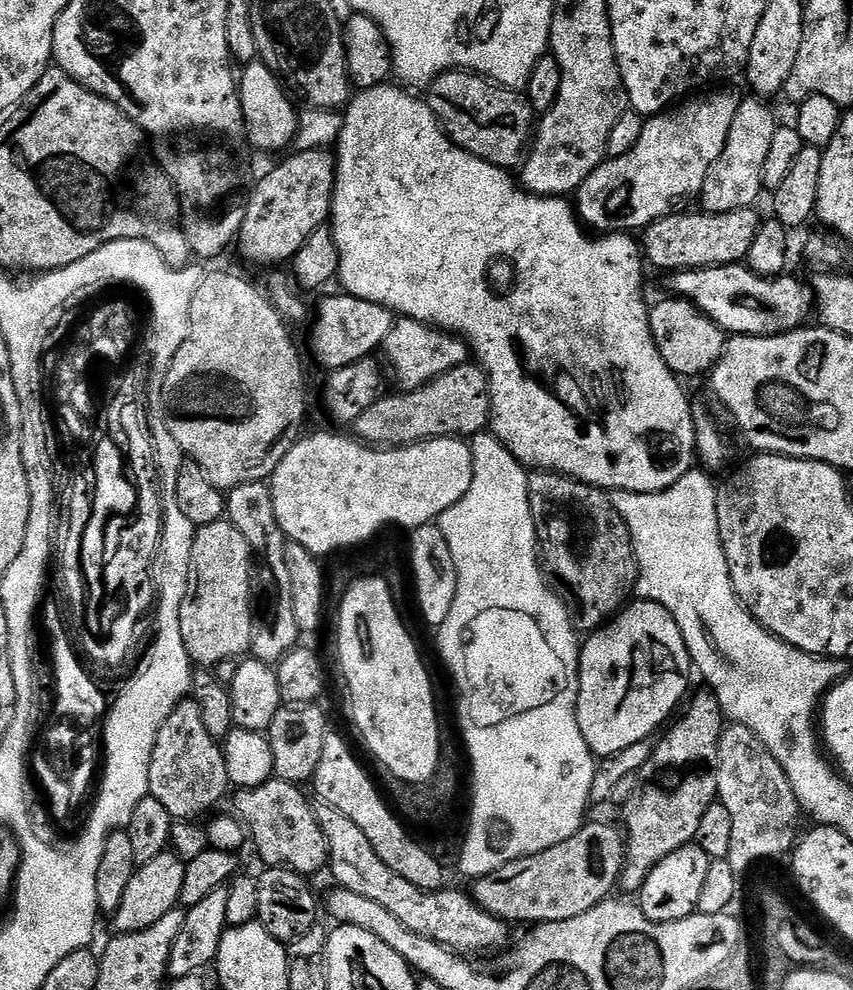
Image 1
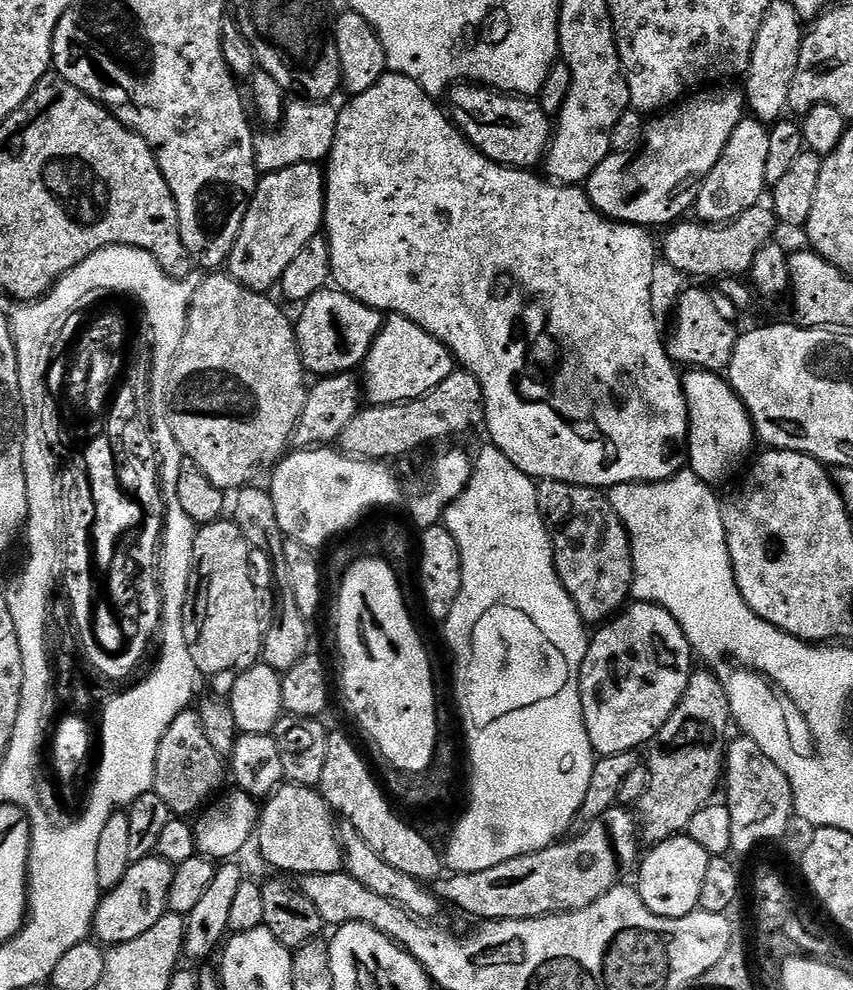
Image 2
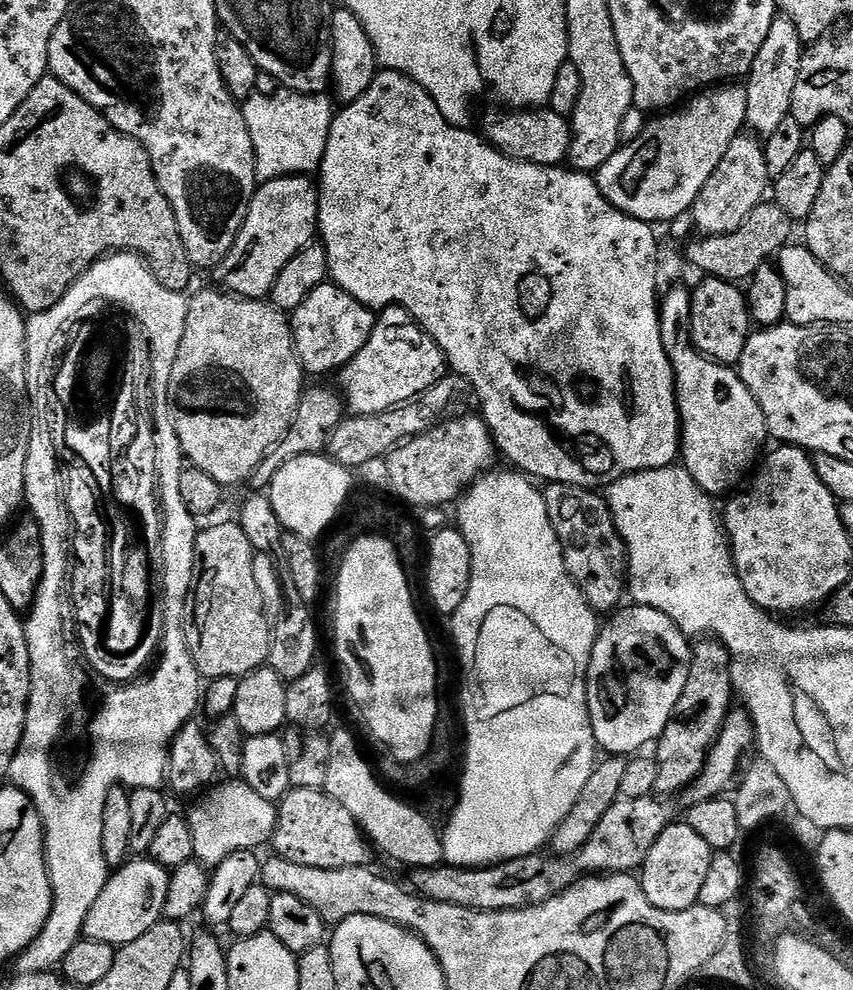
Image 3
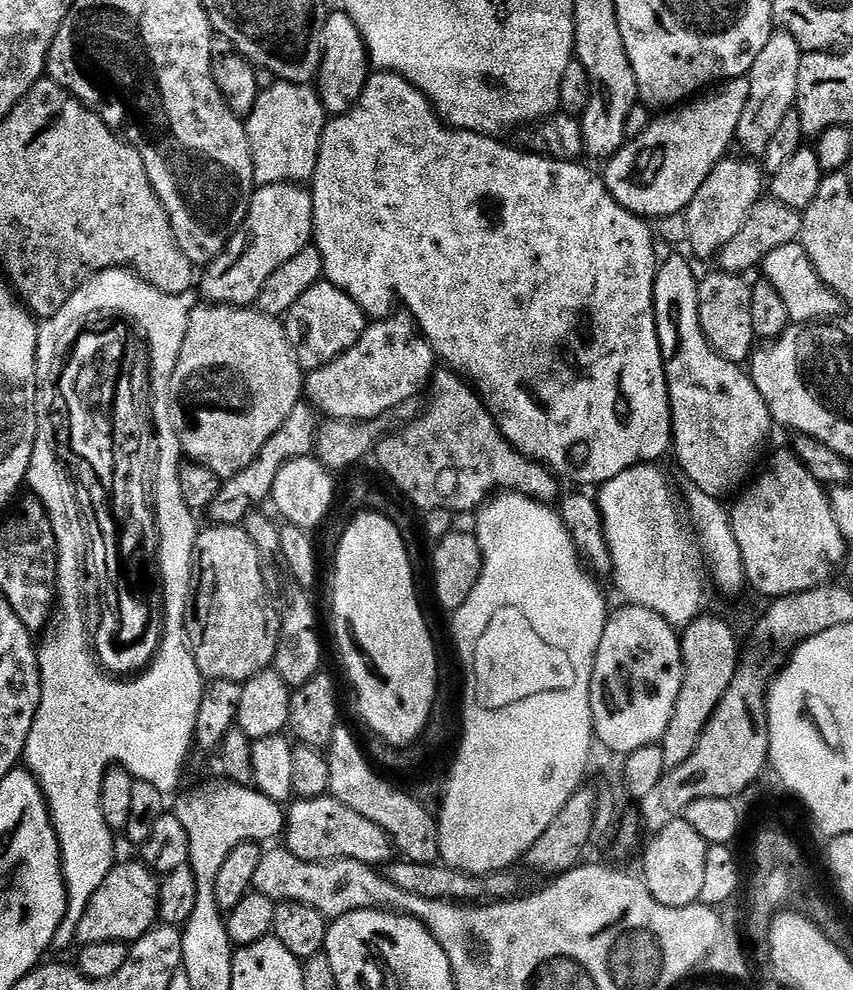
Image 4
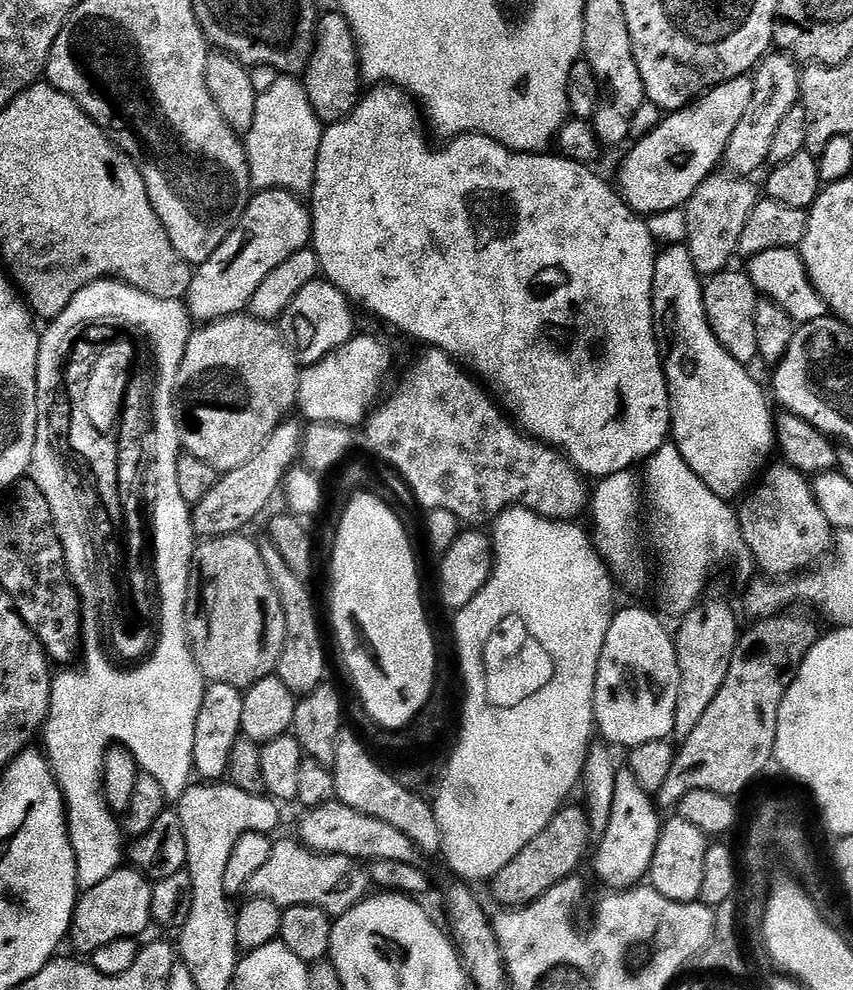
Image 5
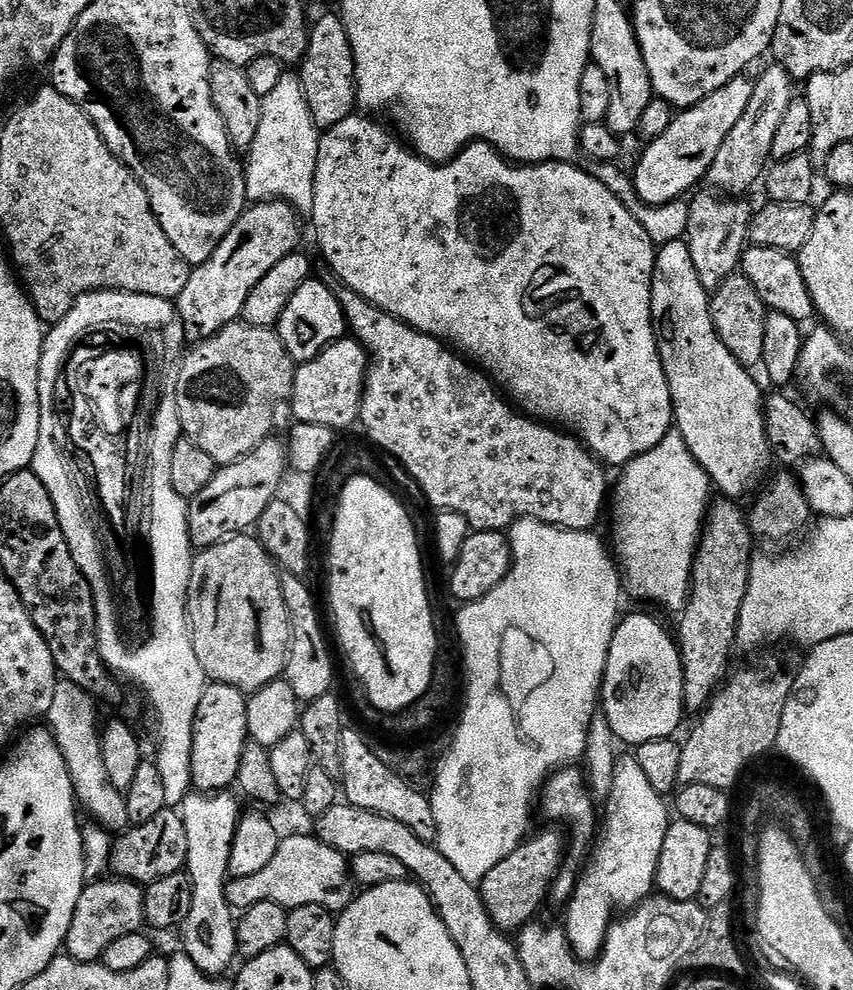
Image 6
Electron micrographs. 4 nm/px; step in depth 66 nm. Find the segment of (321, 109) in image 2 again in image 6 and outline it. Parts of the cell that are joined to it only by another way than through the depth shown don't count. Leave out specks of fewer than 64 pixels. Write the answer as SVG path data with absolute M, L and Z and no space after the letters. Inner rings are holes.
M285 72L262 102L262 120L244 164L246 197L251 203L284 200L301 215L311 215L321 133L310 114L299 75Z

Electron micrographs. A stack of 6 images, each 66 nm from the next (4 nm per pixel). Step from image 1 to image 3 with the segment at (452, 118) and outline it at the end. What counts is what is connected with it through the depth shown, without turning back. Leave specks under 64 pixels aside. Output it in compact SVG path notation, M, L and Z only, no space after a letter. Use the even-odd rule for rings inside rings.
M547 106L527 110L496 110L484 120L482 135L498 151L515 160L551 168L563 165L568 159L568 143L572 141L569 117L554 114Z

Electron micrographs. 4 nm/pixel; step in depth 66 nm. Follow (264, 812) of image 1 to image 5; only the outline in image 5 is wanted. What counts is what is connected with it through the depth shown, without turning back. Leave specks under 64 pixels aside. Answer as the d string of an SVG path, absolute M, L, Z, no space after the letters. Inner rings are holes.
M323 804L307 809L303 815L298 839L311 852L320 852L324 856L348 856L361 862L389 860L414 864L421 859L420 849L402 834L402 830L390 826L390 822L382 822L382 818L370 818L370 814L362 814L345 804Z

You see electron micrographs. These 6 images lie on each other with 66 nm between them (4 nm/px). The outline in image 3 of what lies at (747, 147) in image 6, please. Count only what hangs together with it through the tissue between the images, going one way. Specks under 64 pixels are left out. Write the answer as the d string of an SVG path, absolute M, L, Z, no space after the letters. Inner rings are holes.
M786 18L775 20L770 26L770 34L766 34L766 42L762 42L762 50L758 50L758 58L754 58L751 72L746 77L748 93L744 123L757 137L767 138L792 114L794 82L798 82L798 70L803 57L804 48L794 22Z

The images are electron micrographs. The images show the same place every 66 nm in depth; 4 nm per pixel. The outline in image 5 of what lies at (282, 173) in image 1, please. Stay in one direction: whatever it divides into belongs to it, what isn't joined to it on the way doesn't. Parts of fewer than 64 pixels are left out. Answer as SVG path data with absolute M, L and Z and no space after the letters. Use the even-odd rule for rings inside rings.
M280 188L257 191L251 197L245 212L241 214L229 236L206 262L202 262L193 271L190 290L186 297L188 315L193 321L206 325L227 316L241 315L247 309L250 298L254 298L258 286L262 286L262 281L270 275L270 270L282 266L282 262L286 262L290 254L298 254L298 250L309 247L312 238L312 213L309 205L305 201L303 204L300 200L303 199L297 193Z

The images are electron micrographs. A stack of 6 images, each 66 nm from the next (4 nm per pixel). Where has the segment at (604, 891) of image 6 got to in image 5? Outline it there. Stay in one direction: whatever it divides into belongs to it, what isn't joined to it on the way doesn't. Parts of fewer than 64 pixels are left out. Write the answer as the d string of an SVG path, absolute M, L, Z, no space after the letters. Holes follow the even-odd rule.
M626 766L621 767L614 782L614 807L610 823L606 826L606 834L602 834L594 848L596 876L605 884L605 889L635 888L647 877L654 850L658 846L661 827L662 812L653 793L642 790L632 771Z

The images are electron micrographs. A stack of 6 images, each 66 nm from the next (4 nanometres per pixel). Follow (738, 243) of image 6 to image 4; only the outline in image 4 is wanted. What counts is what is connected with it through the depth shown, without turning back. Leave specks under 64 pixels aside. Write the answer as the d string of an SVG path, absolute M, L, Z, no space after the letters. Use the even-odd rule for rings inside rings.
M735 154L718 161L714 170L698 186L698 194L688 203L686 215L690 234L687 247L700 260L708 260L719 257L720 252L726 246L726 242L740 233L742 226L746 226L746 218L750 218L750 210L765 195L766 173L759 163L752 158L739 160Z

